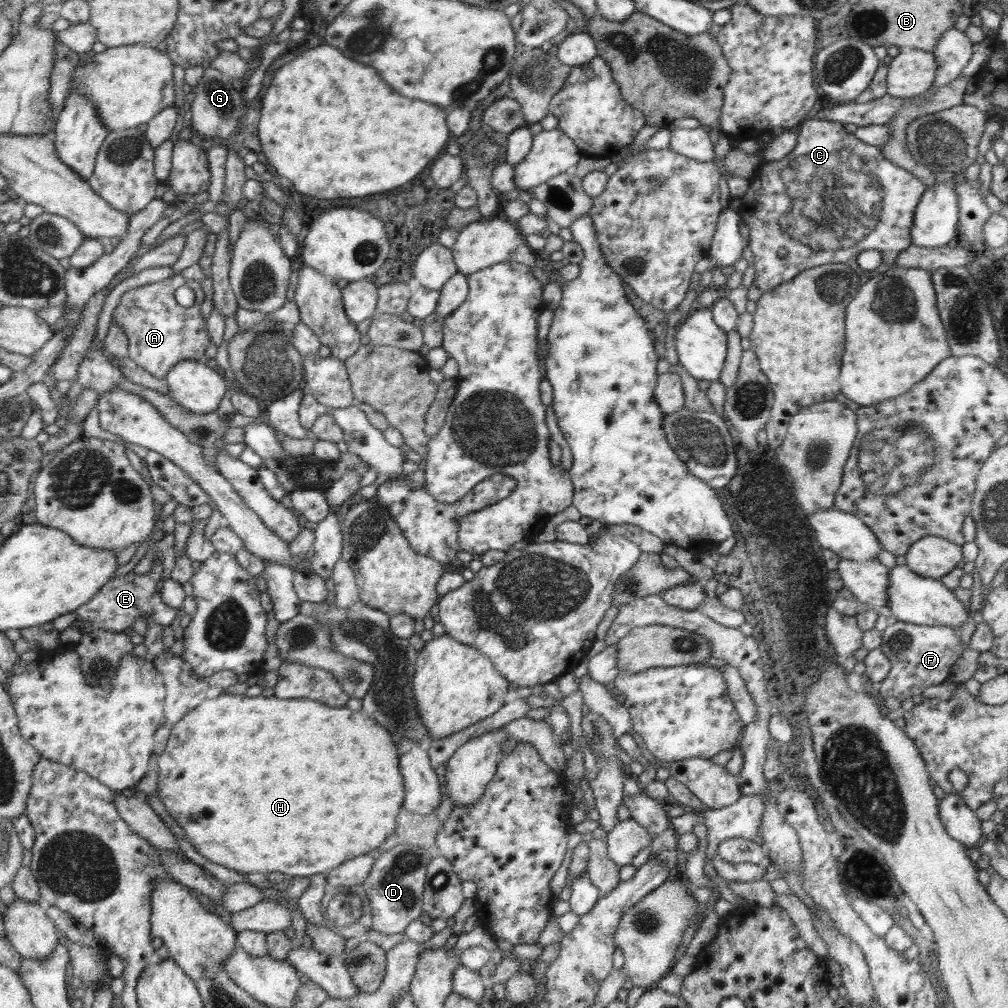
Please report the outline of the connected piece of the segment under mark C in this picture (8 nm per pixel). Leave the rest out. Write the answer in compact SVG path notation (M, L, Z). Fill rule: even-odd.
M815 114L808 116L802 121L795 131L797 133L796 147L783 160L764 161L761 164L755 177L750 180L750 188L748 188L748 191L741 197L742 202L740 202L740 206L738 206L737 212L741 220L750 229L750 239L747 245L748 248L752 250L754 256L754 270L756 271L755 286L761 293L769 292L770 289L777 288L780 284L793 280L800 272L803 272L803 270L822 266L824 263L842 263L848 265L855 270L855 274L858 277L866 277L868 279L883 274L886 268L894 267L896 265L896 256L898 256L900 252L904 252L908 246L912 245L910 232L912 225L914 225L914 212L921 200L923 192L926 191L928 187L916 178L914 174L907 172L904 168L886 159L885 155L881 152L881 148L865 144L862 140L859 140L854 135L852 128L846 126L844 123L816 118ZM864 250L878 250L878 252L882 254L882 263L880 263L880 266L878 266L876 270L865 272L858 266L856 256L858 256L860 252L864 252Z

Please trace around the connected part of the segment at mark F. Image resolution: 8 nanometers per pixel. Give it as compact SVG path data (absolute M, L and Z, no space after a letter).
M896 620L883 632L879 649L890 660L891 670L888 677L878 685L881 701L894 697L903 702L931 686L943 683L966 649L961 644L960 634L949 627L928 627Z

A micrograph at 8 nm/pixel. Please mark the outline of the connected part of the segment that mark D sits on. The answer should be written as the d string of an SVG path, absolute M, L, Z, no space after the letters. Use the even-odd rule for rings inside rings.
M411 844L396 845L375 859L362 884L370 901L372 929L384 934L402 934L423 914L423 890L429 883L427 866L430 859L432 856L428 851Z

